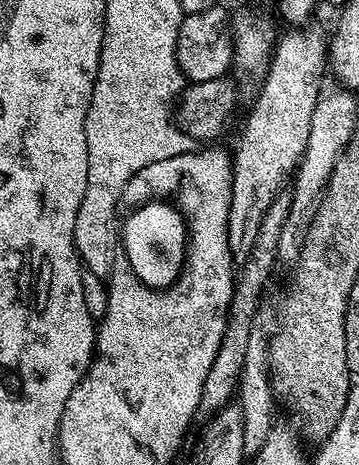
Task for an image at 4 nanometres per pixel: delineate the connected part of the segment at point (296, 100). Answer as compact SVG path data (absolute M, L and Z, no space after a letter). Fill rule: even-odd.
M313 26L289 29L282 39L280 36L276 40L269 72L260 80L261 92L245 119L237 152L234 150L231 155L233 200L229 210L229 251L237 261L243 261L251 253L267 209L286 190L297 164L305 156L311 113L315 113L321 95L321 78L327 75L327 43L323 35L321 39L320 29Z

